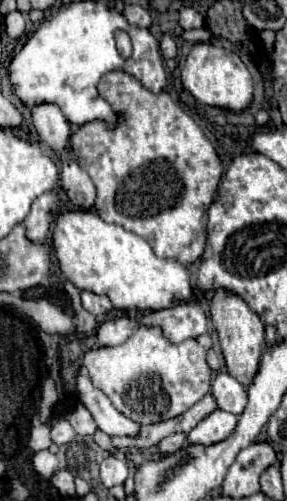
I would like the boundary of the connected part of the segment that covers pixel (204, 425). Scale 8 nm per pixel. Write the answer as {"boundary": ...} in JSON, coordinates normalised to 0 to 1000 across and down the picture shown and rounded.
{"boundary":[[[760,814],[725,834],[711,834],[683,854],[669,854],[669,862],[655,866],[655,882],[704,886],[704,890],[774,882],[808,866],[808,858],[822,854],[822,842],[829,834],[815,826]]]}

